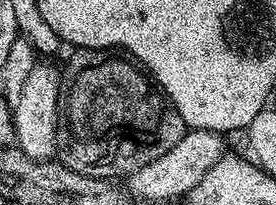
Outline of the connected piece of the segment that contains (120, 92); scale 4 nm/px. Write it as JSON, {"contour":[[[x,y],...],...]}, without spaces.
{"contour":[[[81,49],[72,54],[67,70],[62,70],[59,83],[61,108],[59,133],[55,136],[59,164],[81,175],[119,179],[145,167],[147,163],[153,163],[153,159],[165,155],[177,143],[181,143],[188,130],[187,124],[167,94],[134,60],[106,49]]]}

